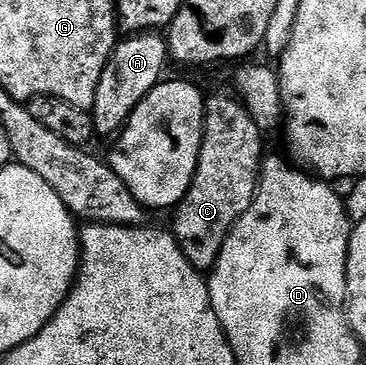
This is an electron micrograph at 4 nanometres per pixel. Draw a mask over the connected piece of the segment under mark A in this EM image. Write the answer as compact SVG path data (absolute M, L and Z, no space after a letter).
M132 33L124 38L117 42L108 58L102 81L98 81L98 93L94 93L94 105L90 114L97 136L119 136L134 109L138 109L143 99L165 78L164 66L169 66L170 63L168 40L163 34Z

